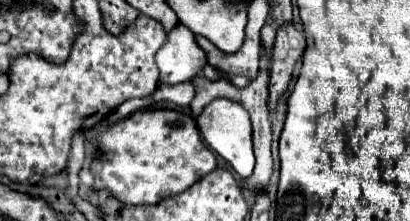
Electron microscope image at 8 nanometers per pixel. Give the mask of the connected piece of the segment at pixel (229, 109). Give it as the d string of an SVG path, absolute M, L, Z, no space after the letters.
M216 98L212 100L196 118L196 124L208 142L208 146L220 154L240 178L250 178L254 170L254 152L252 152L252 128L250 128L250 116L246 108L240 102L228 100L228 98Z

